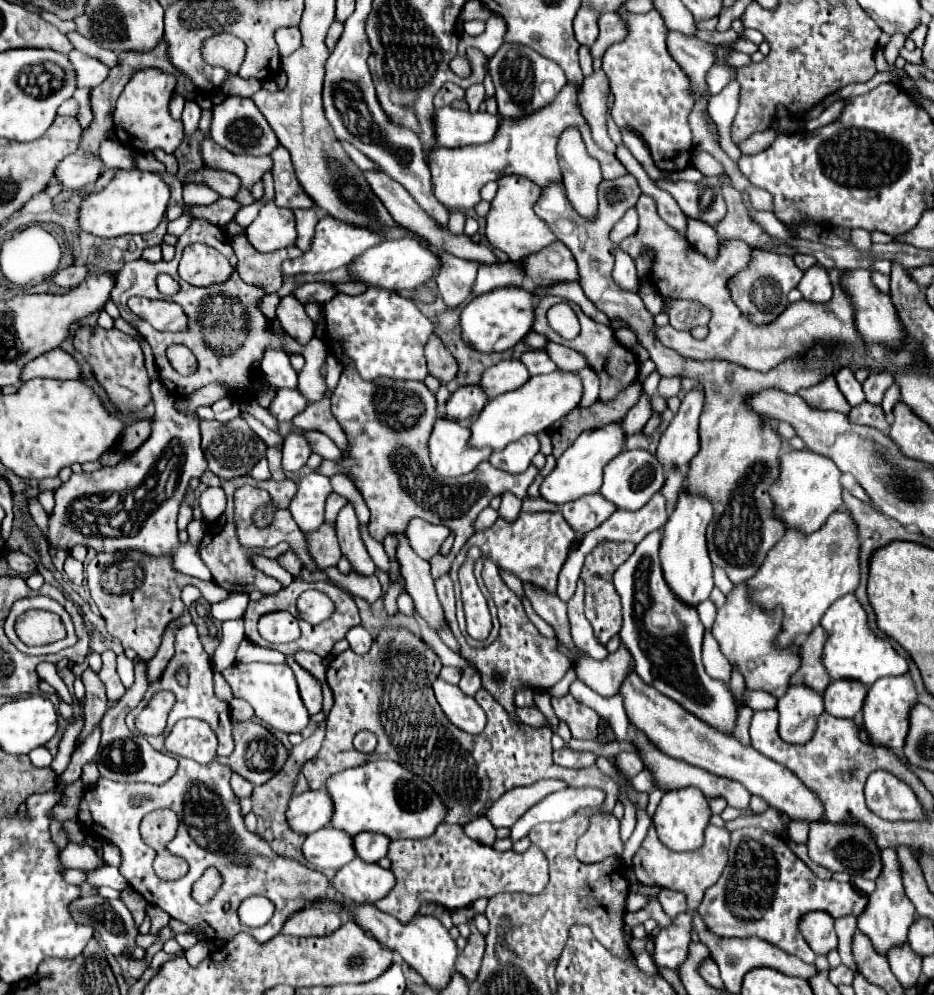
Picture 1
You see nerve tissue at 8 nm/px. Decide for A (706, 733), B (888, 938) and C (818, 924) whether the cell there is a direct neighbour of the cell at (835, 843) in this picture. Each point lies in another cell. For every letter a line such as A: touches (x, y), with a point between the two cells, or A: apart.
A: touches (816, 821)
B: touches (882, 864)
C: apart

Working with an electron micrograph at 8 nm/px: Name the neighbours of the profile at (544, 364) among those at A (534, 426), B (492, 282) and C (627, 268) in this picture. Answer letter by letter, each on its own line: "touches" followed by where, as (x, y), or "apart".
A: touches (544, 373)
B: apart
C: apart

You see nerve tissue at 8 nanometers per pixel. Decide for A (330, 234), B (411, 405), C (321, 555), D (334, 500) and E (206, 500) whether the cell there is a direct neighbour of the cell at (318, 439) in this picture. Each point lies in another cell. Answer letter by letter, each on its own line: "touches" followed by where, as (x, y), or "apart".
A: apart
B: touches (334, 459)
C: apart
D: apart
E: apart

